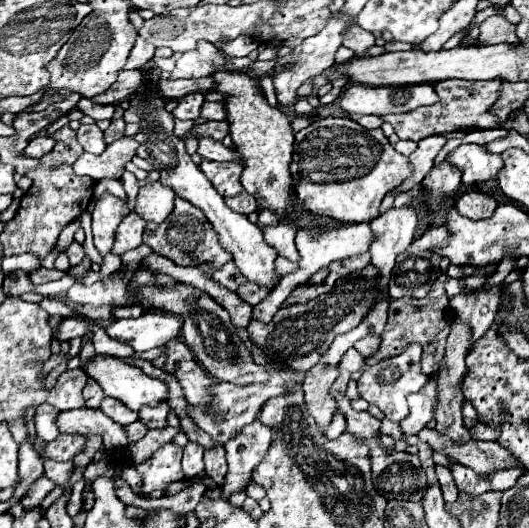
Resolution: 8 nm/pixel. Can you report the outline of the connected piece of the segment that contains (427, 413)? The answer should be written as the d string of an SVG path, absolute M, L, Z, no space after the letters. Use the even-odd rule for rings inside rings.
M441 367L439 371L435 371L431 377L429 377L429 383L427 387L421 391L421 393L415 393L415 395L409 395L409 417L405 421L401 421L401 429L405 435L417 435L433 417L435 417L435 411L437 411L437 391L439 391L439 373L441 373Z

